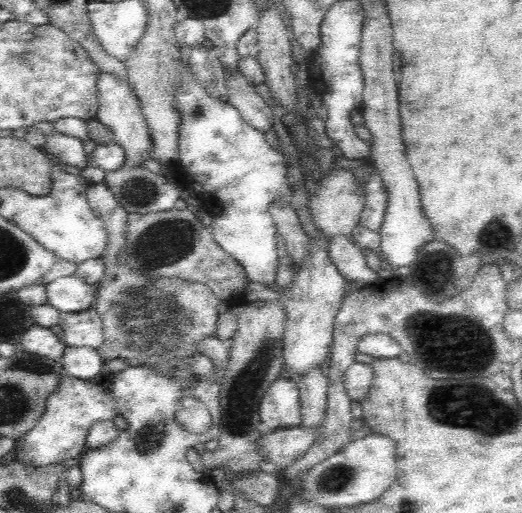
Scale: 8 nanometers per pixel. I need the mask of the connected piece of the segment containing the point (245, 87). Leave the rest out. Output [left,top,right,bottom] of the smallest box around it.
[226,71,273,132]

